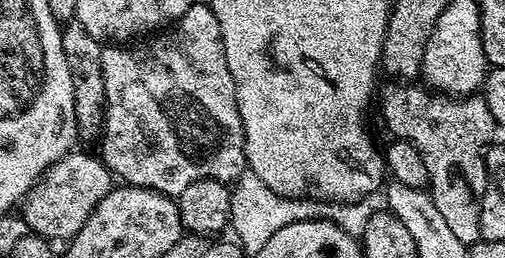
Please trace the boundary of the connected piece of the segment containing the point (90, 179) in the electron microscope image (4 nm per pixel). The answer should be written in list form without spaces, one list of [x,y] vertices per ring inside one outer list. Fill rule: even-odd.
[[[69,152],[64,158],[41,173],[37,183],[22,200],[22,217],[29,231],[40,238],[72,239],[86,224],[97,204],[114,189],[114,175],[95,153]]]

